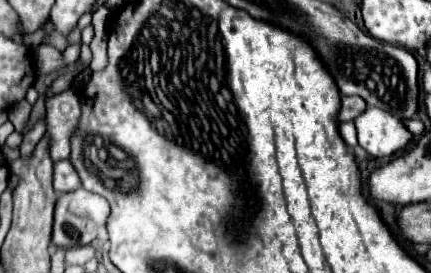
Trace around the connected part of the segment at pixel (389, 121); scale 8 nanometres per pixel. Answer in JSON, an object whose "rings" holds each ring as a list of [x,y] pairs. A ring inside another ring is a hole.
{"rings":[[[369,106],[355,118],[359,146],[375,158],[389,158],[407,148],[413,134],[405,124],[381,108]]]}

